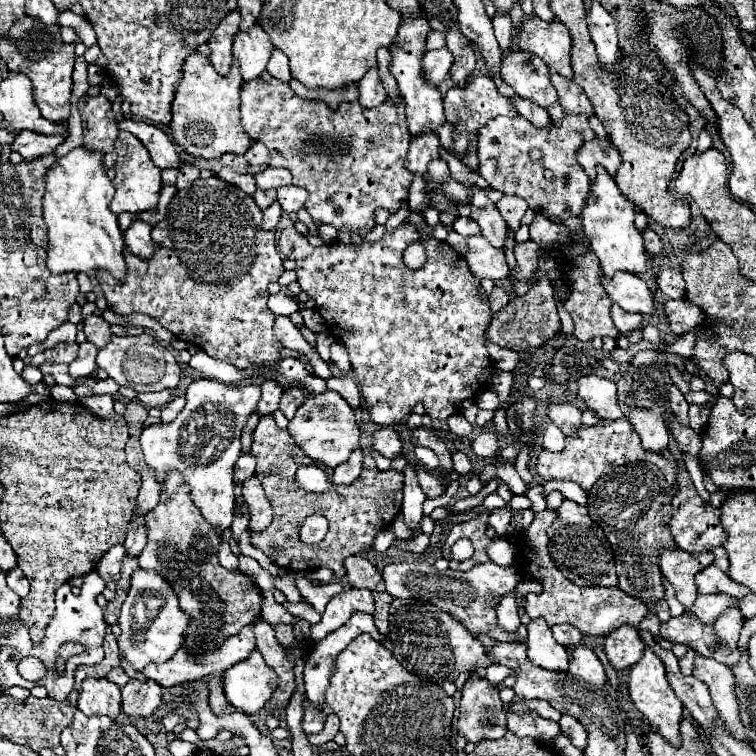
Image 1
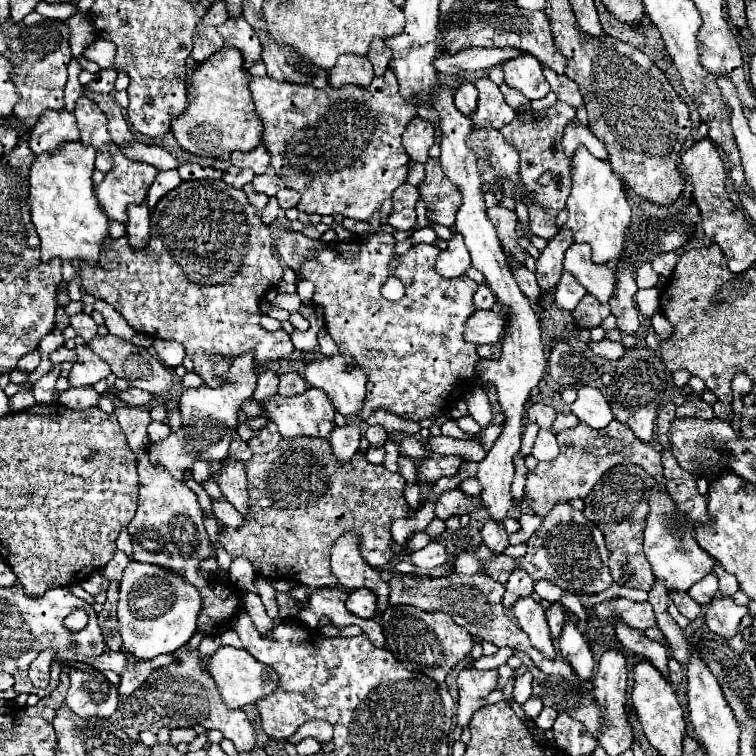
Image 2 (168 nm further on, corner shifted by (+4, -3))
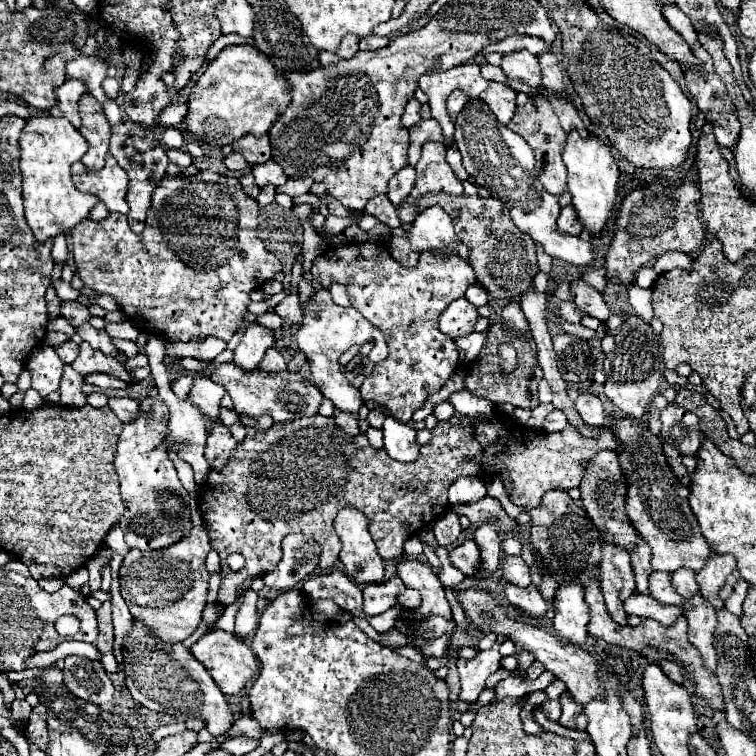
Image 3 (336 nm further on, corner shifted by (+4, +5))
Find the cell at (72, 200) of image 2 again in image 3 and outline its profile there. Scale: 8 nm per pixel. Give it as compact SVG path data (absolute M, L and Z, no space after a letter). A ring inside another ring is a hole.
M34 116L26 122L20 134L20 170L22 198L26 222L38 242L46 242L58 234L70 234L72 228L90 216L90 210L100 202L94 194L80 192L72 182L72 164L88 150L86 138L72 128L66 118Z

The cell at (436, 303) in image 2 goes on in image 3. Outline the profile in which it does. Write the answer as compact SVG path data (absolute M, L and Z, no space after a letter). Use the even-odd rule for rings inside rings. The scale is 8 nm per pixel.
M356 242L356 244L348 244L348 246L329 248L328 251L336 256L336 260L330 258L328 254L320 254L318 258L314 258L314 264L312 264L314 280L322 282L324 288L328 288L332 282L344 284L352 306L360 314L364 314L376 328L380 328L380 332L386 338L388 350L390 350L388 358L384 362L380 362L378 366L374 366L368 380L362 382L362 386L360 386L362 398L366 402L374 400L374 402L382 404L388 410L388 414L392 414L396 420L406 424L412 420L412 414L426 404L426 398L430 394L438 392L444 386L444 382L458 368L460 358L458 358L456 340L438 330L438 320L440 320L440 314L444 312L444 308L450 302L462 298L466 288L476 282L474 268L468 262L464 262L458 254L454 254L452 258L446 258L446 260L438 260L430 252L420 254L418 264L408 268L408 266L402 266L400 262L396 262L380 242L360 242L360 244Z

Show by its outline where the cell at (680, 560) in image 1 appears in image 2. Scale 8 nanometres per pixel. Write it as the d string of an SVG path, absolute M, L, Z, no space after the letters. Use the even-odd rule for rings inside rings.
M662 484L650 488L650 512L646 514L644 552L652 566L654 576L664 580L668 590L686 592L692 584L702 580L702 576L710 574L716 564L716 560L698 546L694 538L694 528L688 524L686 516L678 510L678 506L670 498L668 490L662 488Z

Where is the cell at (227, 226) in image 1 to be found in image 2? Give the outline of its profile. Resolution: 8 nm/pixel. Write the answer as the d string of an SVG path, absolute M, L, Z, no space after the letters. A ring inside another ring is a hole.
M190 180L190 182L182 182L178 188L170 190L166 196L162 196L162 200L158 200L158 204L154 206L154 212L152 212L150 242L148 242L142 250L130 250L126 236L122 236L122 238L118 238L118 240L106 238L106 240L104 240L104 250L102 250L102 260L98 260L98 264L94 264L94 266L90 266L90 264L80 264L80 282L82 282L82 288L84 288L90 296L108 302L116 312L120 312L120 314L126 318L126 322L128 322L136 332L148 334L148 336L152 336L152 338L182 342L184 348L186 348L186 355L193 361L193 371L203 379L205 385L215 388L220 386L222 382L219 378L211 374L211 368L215 366L210 360L214 348L222 350L224 358L230 358L230 360L234 360L234 358L240 356L242 352L254 350L254 352L256 352L256 364L258 364L258 366L264 366L266 362L280 360L280 358L286 358L286 356L292 354L294 346L292 346L290 336L288 336L284 330L266 332L266 330L258 324L258 320L260 320L260 302L262 302L266 290L272 290L272 288L282 280L282 272L284 272L284 268L282 268L280 260L274 256L270 228L260 220L260 210L254 208L254 206L248 202L244 190L230 188L230 184L226 184L224 180Z

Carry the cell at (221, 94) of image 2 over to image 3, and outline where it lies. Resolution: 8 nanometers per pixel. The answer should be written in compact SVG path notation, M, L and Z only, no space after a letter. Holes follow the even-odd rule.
M248 44L226 46L192 86L184 134L198 144L218 148L246 134L264 136L288 102L290 94L286 92L286 80L282 80L266 56Z

